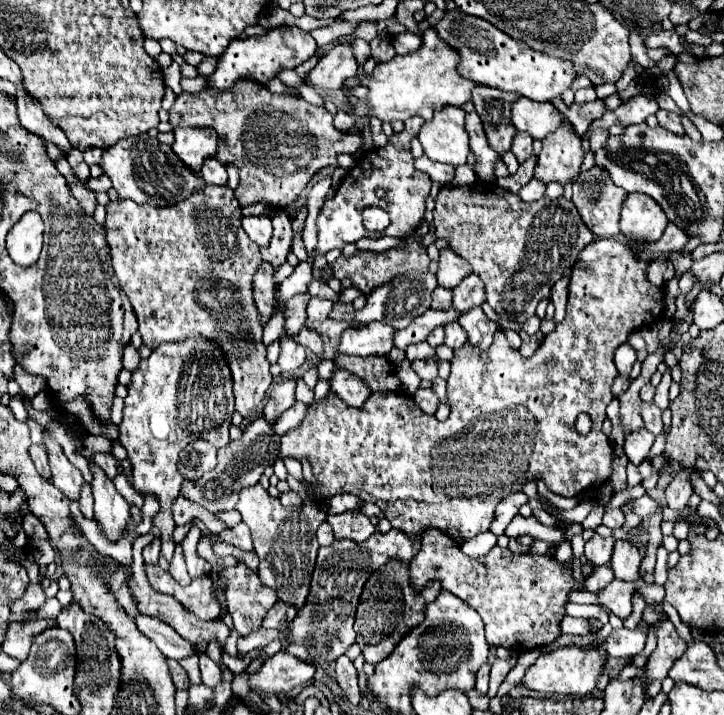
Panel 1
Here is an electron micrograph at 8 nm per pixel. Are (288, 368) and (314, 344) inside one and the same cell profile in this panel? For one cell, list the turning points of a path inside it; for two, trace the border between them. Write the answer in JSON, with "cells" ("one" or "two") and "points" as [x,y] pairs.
{"cells":"two","points":[[283,338],[292,340],[293,342],[296,342],[297,344],[304,346],[306,349]]}

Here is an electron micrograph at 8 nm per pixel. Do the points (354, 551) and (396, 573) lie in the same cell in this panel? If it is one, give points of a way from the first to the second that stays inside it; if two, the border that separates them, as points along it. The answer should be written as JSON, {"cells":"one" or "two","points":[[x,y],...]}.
{"cells":"two","points":[[356,614],[361,592],[373,572],[378,572],[382,567],[386,567],[390,561],[398,560],[400,563],[408,563]]}

